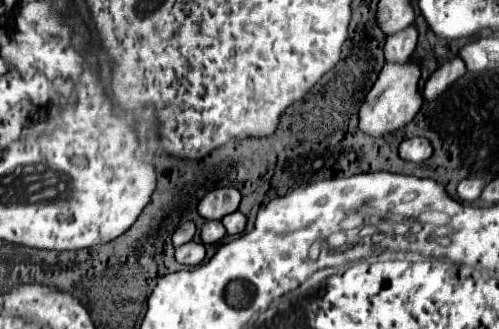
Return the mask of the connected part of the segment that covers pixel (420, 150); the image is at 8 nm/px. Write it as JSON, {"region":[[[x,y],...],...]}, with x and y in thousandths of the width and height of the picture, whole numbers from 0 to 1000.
{"region":[[[842,413],[810,426],[798,444],[798,456],[802,456],[802,474],[810,486],[822,486],[822,492],[850,492],[850,486],[858,486],[866,474],[862,432],[854,419],[842,419]]]}

